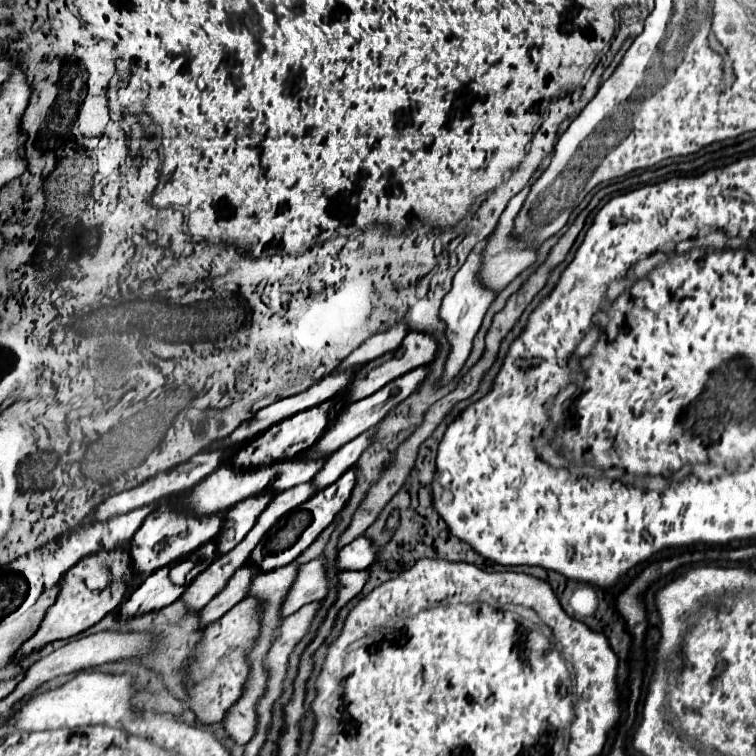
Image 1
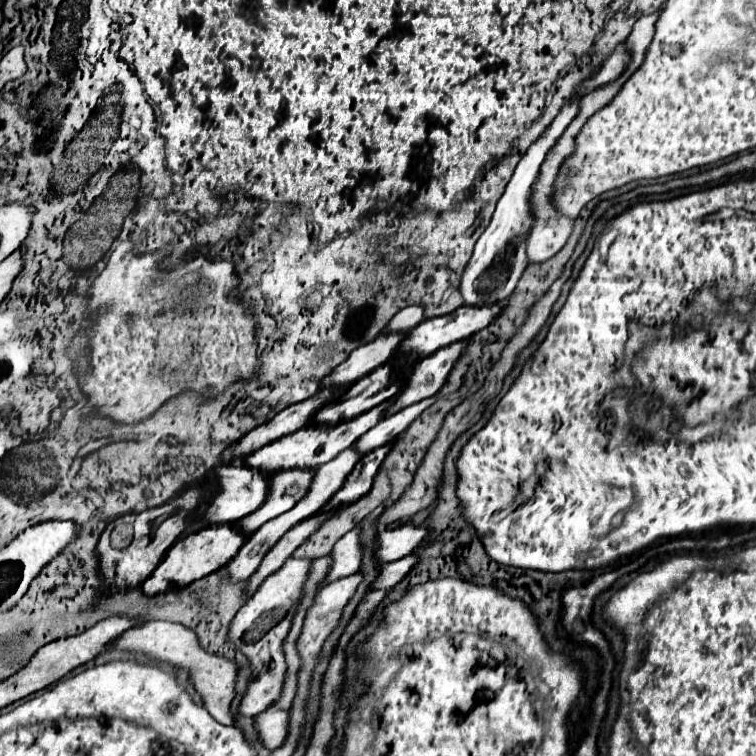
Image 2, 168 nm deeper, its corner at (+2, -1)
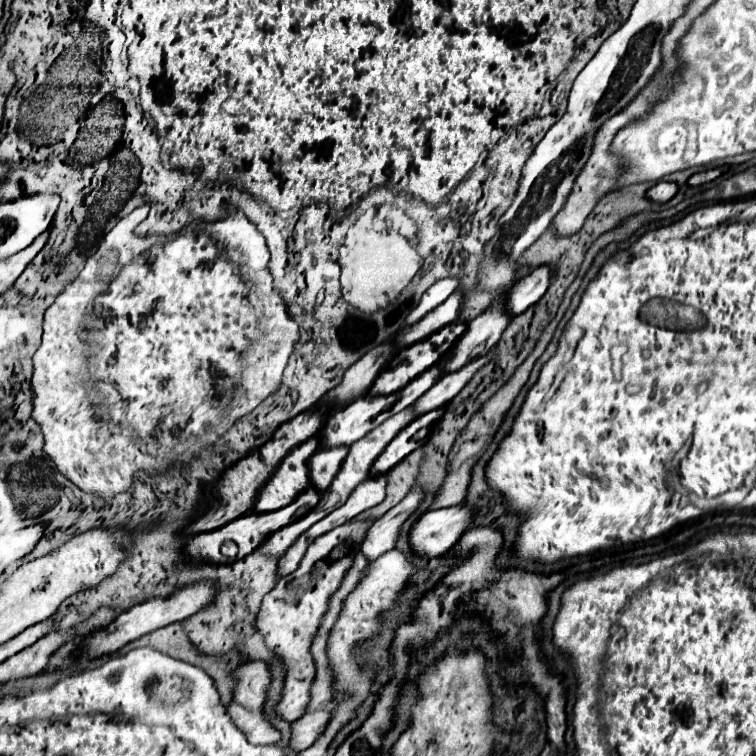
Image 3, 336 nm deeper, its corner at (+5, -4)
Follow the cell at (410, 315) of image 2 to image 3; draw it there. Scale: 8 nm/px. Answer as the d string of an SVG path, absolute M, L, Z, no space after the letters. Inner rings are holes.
M442 278L438 282L434 282L422 296L420 304L406 316L406 324L414 324L418 322L420 318L424 318L430 310L434 310L436 306L440 306L458 286L458 280L456 278Z

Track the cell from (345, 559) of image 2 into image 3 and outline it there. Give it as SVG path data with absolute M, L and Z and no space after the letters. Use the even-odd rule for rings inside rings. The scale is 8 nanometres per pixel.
M414 488L404 500L400 500L394 508L390 508L386 514L374 520L372 528L368 528L368 536L364 536L364 544L360 544L360 552L364 552L368 562L376 560L378 556L394 548L396 534L402 522L418 508L420 500L422 500L422 492Z

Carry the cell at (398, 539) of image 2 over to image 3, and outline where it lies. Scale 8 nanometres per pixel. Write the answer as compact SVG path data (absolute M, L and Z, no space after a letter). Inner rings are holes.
M450 506L428 510L422 514L408 532L408 544L420 558L442 556L458 542L476 512L468 506Z

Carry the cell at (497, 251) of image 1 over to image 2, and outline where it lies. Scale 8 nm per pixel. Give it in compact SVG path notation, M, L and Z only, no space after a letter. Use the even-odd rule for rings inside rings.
M551 193L551 199L547 199L547 209L539 209L539 213L535 215L535 229L531 231L531 237L527 241L529 261L541 263L561 251L573 231L573 223L575 219L557 211Z

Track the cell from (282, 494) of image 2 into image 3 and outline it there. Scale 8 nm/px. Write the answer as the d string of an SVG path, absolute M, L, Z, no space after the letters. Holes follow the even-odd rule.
M324 448L320 452L316 452L316 456L312 456L312 460L308 462L308 478L310 484L316 484L316 488L320 488L320 492L324 492L328 488L328 484L332 482L336 470L340 468L344 456L348 454L348 448Z

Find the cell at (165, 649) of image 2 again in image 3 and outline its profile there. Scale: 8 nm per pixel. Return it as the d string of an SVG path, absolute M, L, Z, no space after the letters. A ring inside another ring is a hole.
M244 662L244 664L238 664L234 668L232 676L234 676L234 696L232 696L232 702L226 706L230 720L240 728L240 732L246 734L248 740L254 740L256 744L258 742L260 744L274 744L280 738L280 734L262 716L264 692L266 692L268 682L270 682L268 666L264 662Z

